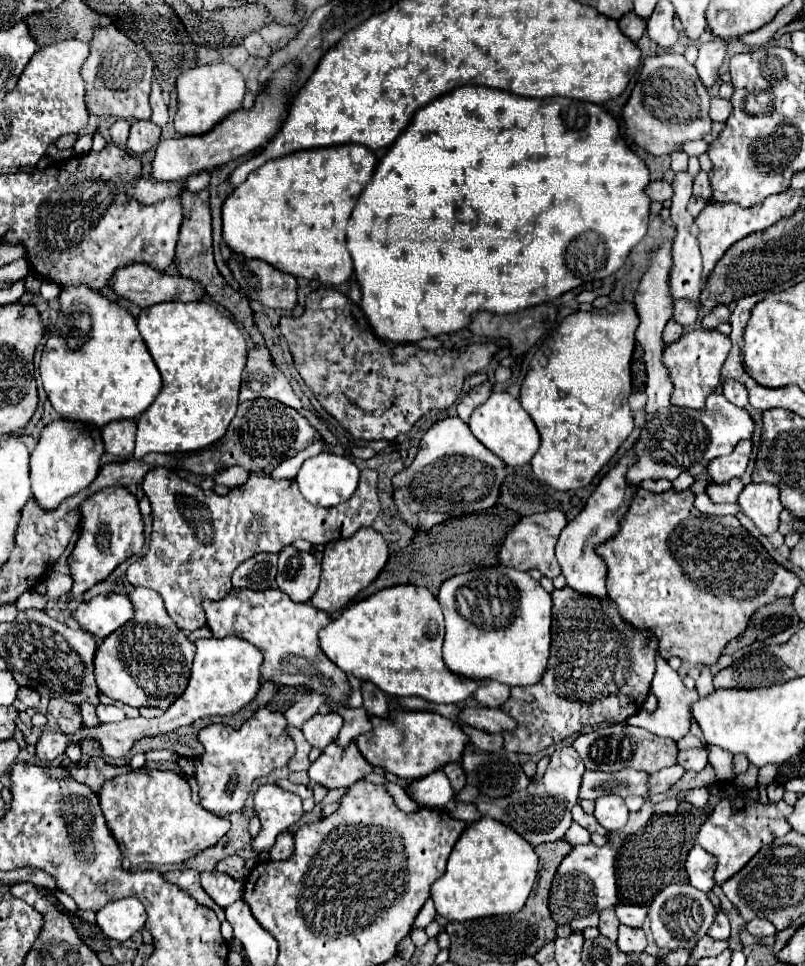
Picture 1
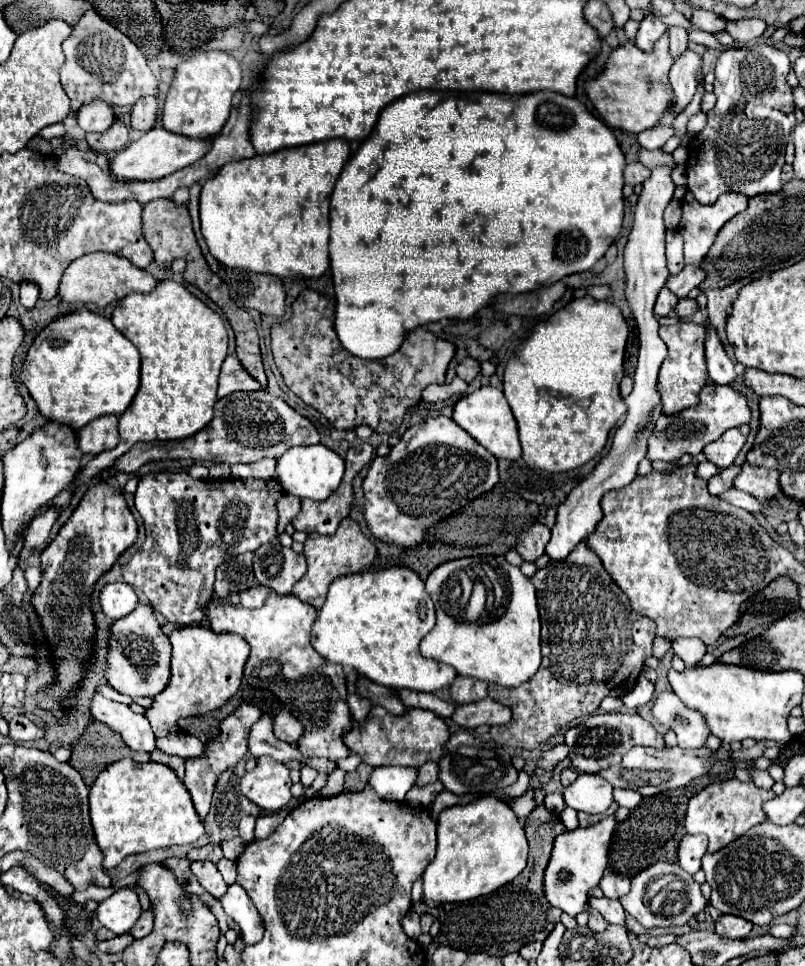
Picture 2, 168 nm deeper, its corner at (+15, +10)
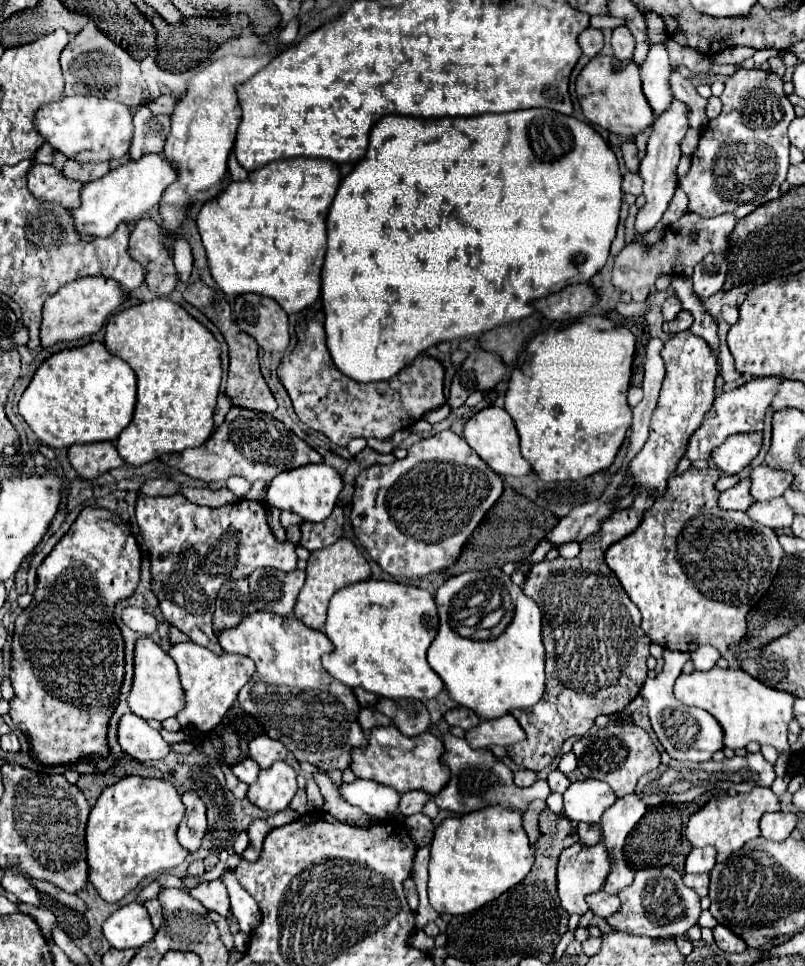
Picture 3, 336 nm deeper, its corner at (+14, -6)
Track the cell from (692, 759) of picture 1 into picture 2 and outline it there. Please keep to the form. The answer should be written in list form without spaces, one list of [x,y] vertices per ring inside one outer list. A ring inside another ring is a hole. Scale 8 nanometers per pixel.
[[[670,690],[660,692],[652,706],[652,716],[658,722],[668,722],[668,728],[676,732],[678,746],[700,748],[710,736],[708,726],[704,726],[704,716],[700,712],[684,706],[682,700]]]

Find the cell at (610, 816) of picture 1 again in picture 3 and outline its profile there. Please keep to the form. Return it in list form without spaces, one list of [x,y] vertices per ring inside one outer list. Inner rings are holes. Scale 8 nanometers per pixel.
[[[583,780],[573,782],[563,794],[565,800],[565,816],[571,822],[601,822],[603,812],[617,800],[615,792],[599,780]]]

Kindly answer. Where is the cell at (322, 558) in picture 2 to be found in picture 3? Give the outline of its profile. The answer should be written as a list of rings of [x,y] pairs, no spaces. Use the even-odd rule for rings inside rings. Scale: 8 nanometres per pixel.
[[[339,538],[335,544],[331,544],[329,548],[317,550],[309,556],[307,560],[307,580],[305,580],[305,588],[301,590],[301,596],[297,598],[295,604],[295,618],[299,618],[305,626],[315,628],[315,630],[323,630],[325,624],[325,616],[327,616],[327,604],[331,600],[331,596],[353,582],[363,582],[371,576],[371,568],[369,562],[365,560],[365,556],[357,550],[357,546],[349,540],[349,538]]]

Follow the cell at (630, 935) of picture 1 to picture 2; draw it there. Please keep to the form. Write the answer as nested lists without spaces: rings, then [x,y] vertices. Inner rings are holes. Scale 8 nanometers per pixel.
[[[606,896],[602,898],[590,898],[590,908],[598,910],[608,924],[622,924],[624,926],[624,908],[620,900],[608,900]]]

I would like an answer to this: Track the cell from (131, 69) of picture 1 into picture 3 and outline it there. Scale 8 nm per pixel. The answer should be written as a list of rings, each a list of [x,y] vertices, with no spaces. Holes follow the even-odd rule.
[[[91,20],[61,52],[61,68],[65,76],[65,96],[89,94],[89,96],[105,96],[109,100],[117,100],[127,108],[139,108],[153,102],[153,96],[147,90],[147,84],[141,76],[139,62],[127,54],[121,46],[109,40]],[[101,76],[105,76],[105,90],[101,90]]]

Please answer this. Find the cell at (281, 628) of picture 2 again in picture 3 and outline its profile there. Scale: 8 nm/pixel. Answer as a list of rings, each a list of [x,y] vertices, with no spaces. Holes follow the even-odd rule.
[[[255,612],[245,616],[237,626],[221,630],[219,644],[225,652],[245,654],[255,662],[255,674],[239,692],[239,704],[245,712],[253,714],[261,722],[267,736],[281,740],[299,762],[309,762],[325,772],[349,768],[351,748],[363,748],[367,744],[365,734],[357,724],[357,712],[361,706],[353,690],[345,684],[341,684],[339,690],[337,682],[321,666],[321,654],[333,650],[329,638],[321,630],[307,628],[299,618],[279,618],[271,612]]]

